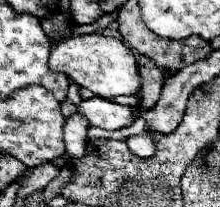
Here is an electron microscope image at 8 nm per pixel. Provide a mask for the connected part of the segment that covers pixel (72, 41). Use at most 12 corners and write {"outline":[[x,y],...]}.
{"outline":[[102,33],[60,41],[52,71],[98,97],[136,95],[136,59]]}

